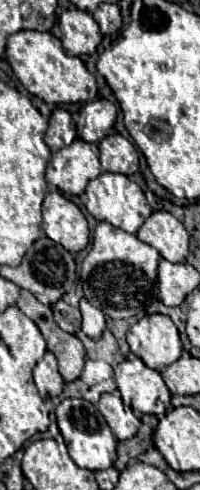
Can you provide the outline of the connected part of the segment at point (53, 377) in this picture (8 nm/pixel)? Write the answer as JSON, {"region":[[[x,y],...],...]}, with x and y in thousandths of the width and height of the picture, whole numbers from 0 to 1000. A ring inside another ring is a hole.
{"region":[[[240,716],[220,733],[170,749],[170,778],[210,812],[290,810],[320,794],[320,773],[290,761],[280,729]]]}

